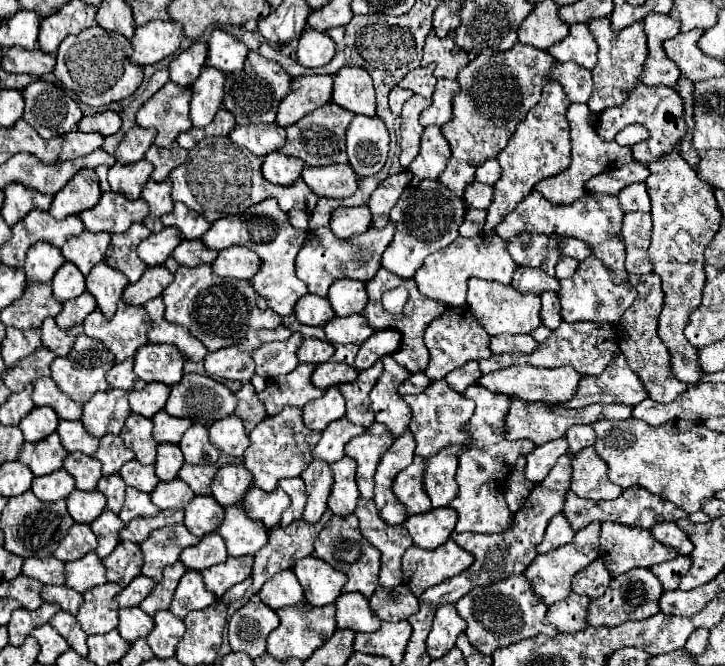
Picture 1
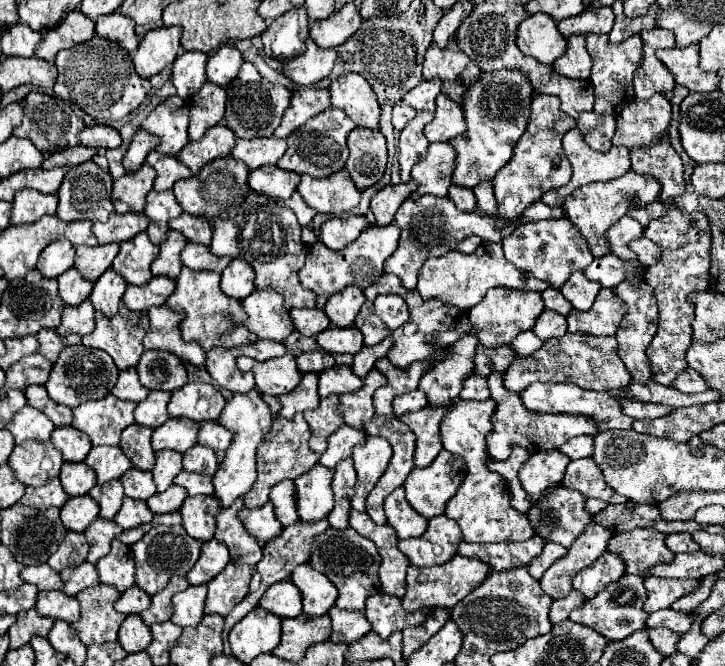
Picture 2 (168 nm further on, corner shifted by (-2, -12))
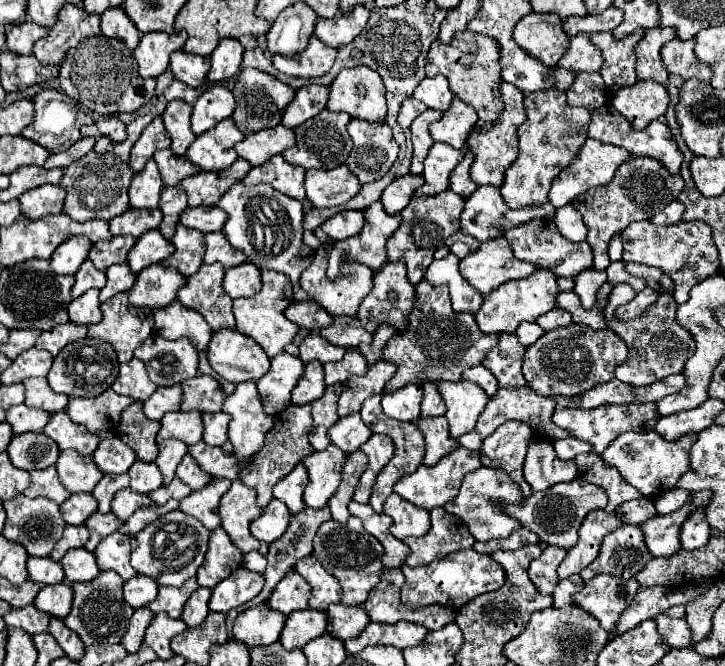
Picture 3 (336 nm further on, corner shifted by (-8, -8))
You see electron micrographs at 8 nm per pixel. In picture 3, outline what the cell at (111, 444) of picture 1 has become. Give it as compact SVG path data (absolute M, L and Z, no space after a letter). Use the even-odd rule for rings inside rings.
M118 436L100 440L92 456L94 456L96 466L104 474L124 474L136 460L136 454L132 452L132 448L128 448L122 440L118 440Z

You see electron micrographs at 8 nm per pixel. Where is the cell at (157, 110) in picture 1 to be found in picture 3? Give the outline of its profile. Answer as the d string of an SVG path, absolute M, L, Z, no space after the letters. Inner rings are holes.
M172 100L164 110L164 126L172 138L170 150L176 156L184 156L188 146L194 142L194 134L190 132L190 112L192 106L184 100Z

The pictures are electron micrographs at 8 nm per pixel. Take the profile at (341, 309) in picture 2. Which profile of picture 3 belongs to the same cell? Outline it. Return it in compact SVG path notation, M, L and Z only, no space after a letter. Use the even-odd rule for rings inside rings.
M322 242L320 248L316 250L316 254L314 254L312 264L302 272L300 286L306 290L306 294L312 300L316 300L320 306L324 306L332 316L336 316L336 314L356 316L358 314L358 306L362 304L364 296L372 288L372 276L374 276L374 272L368 266L358 264L358 262L352 262L352 260L346 260L346 258L340 262L340 274L334 280L330 280L326 276L326 268L328 268L328 254L326 254L324 242Z

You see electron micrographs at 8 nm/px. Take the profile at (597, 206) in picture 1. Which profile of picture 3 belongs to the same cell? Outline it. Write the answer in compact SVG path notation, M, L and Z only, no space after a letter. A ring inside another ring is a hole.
M452 190L440 192L438 196L414 196L410 204L400 212L402 224L400 228L388 238L388 258L390 260L404 260L408 266L408 280L418 284L426 274L430 262L434 260L434 250L444 244L444 240L460 230L460 212L464 208L464 198L456 196Z

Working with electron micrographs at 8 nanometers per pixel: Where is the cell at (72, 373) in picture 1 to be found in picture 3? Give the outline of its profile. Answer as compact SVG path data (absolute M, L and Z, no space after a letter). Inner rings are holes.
M82 338L66 344L54 358L54 364L48 374L48 384L54 392L62 392L66 396L94 398L106 392L114 384L116 376L118 376L118 358L112 344L100 338Z

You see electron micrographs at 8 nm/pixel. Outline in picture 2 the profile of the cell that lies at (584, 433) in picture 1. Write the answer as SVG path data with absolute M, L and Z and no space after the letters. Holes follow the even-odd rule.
M576 436L576 438L570 438L568 442L564 442L560 446L560 452L570 456L572 460L588 458L588 456L592 456L592 450L594 450L592 444L594 444L594 438L590 438L590 436Z

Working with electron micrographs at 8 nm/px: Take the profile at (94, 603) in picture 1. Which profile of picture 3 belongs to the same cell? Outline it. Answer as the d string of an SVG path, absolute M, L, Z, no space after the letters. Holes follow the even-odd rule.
M112 570L100 572L96 576L96 580L92 580L92 582L72 584L74 602L72 602L70 614L64 618L64 624L72 632L76 632L86 646L92 646L92 644L118 644L122 640L122 636L128 628L130 616L134 612L134 608L130 608L126 604L126 600L122 598L122 584L124 584L124 580Z

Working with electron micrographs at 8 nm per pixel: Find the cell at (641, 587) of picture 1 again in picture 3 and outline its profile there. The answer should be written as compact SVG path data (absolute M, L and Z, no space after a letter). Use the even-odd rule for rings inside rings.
M594 576L584 582L584 588L574 594L574 604L590 612L604 630L612 632L620 612L638 592L636 580L618 580L614 576Z

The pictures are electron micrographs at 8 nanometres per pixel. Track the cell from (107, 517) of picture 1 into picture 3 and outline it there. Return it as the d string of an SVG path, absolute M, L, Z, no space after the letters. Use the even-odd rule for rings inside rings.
M94 512L86 522L84 522L84 526L90 530L90 538L88 538L88 542L86 542L86 550L90 550L90 552L94 552L96 550L96 546L100 544L100 540L102 538L106 538L106 536L110 536L112 532L116 532L118 528L120 528L120 520L112 514L112 512L108 512L108 514L100 514L100 512Z

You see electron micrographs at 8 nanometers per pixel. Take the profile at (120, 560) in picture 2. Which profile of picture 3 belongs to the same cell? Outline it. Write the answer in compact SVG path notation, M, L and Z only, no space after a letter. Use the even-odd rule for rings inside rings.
M120 532L106 536L94 550L94 556L100 570L114 570L124 580L136 574L136 570L130 566L130 538Z

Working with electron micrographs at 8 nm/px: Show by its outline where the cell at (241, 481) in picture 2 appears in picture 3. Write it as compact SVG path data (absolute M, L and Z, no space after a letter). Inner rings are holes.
M254 382L236 384L234 394L222 404L222 412L232 416L228 438L240 466L246 466L248 460L264 446L264 436L274 424L274 418L262 410L264 408L260 404L260 396L256 396Z

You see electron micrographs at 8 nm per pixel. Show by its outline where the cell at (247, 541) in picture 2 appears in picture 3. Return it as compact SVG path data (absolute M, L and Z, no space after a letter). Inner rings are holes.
M234 480L230 490L220 500L222 528L228 532L232 542L246 554L250 550L260 550L260 542L250 534L250 524L262 514L256 502L256 490Z

